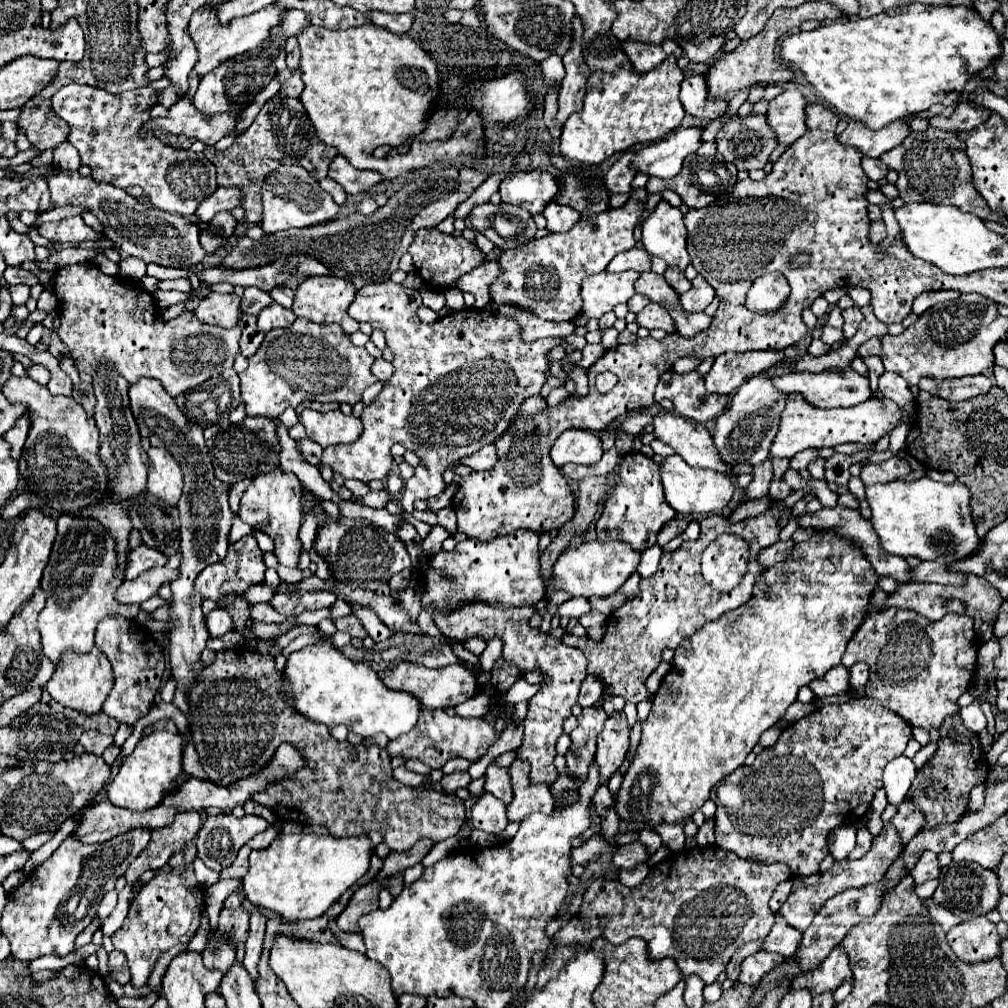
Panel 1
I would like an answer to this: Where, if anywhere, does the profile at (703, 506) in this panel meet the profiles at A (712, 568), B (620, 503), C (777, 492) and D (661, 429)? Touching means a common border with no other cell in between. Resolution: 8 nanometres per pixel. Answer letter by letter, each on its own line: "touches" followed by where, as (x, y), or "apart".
A: apart
B: touches (664, 493)
C: apart
D: touches (701, 466)

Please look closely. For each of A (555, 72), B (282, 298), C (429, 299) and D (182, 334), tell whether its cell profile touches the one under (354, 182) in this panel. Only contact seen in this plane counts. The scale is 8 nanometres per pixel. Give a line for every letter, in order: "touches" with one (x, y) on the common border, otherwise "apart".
A: apart
B: apart
C: apart
D: apart

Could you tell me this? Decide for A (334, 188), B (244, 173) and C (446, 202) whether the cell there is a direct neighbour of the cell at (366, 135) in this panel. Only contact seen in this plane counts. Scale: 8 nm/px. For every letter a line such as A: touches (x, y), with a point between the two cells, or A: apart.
A: apart
B: touches (313, 128)
C: touches (433, 166)

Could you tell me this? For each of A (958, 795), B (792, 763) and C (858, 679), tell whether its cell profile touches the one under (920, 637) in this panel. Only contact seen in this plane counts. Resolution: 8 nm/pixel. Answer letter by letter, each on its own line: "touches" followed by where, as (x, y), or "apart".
A: touches (946, 717)
B: touches (888, 709)
C: touches (868, 670)

